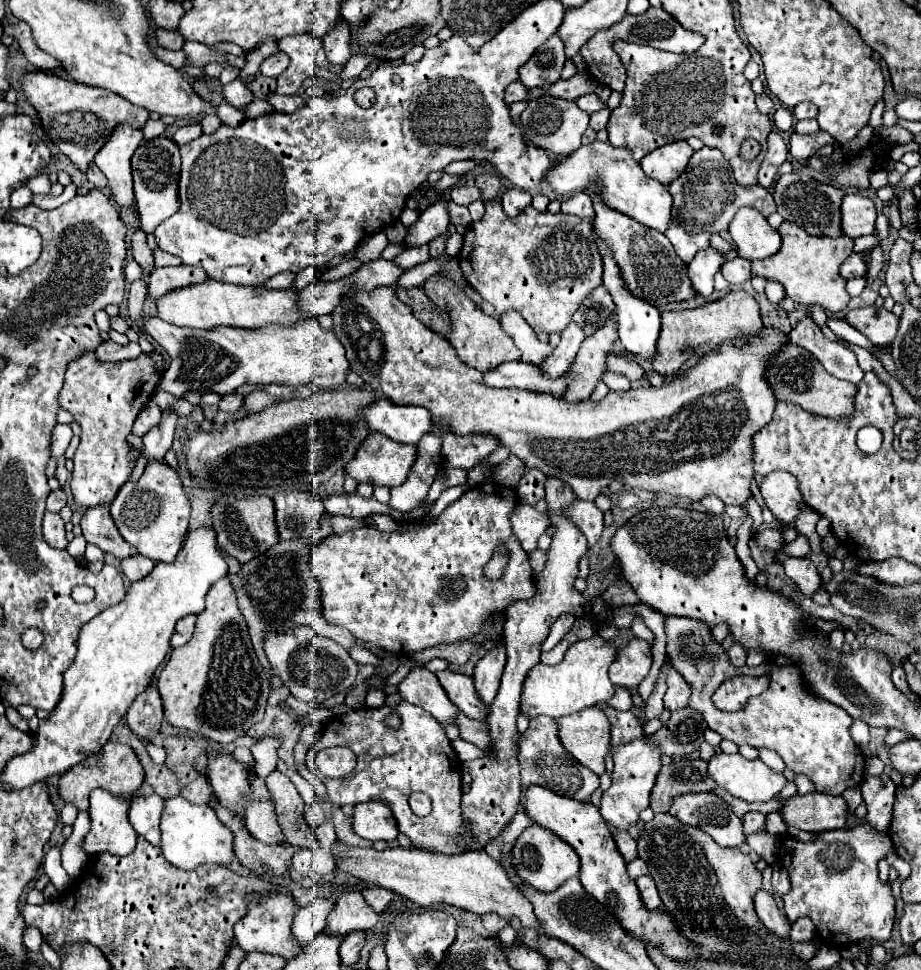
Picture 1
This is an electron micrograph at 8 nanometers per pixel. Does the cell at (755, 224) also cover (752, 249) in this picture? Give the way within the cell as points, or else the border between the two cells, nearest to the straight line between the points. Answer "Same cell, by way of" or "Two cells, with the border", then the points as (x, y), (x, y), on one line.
Same cell, by way of (750, 249)

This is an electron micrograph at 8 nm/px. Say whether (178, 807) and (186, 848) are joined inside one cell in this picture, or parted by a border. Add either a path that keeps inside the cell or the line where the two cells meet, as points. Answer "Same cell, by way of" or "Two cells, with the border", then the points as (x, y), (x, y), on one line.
Same cell, by way of (184, 848)

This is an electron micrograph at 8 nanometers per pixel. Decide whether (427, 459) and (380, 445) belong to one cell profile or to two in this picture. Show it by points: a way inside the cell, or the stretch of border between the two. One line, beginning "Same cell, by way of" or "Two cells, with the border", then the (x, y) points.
Two cells, with the border (390, 489), (401, 486), (408, 479), (408, 474), (416, 461), (417, 453), (419, 453), (417, 445)

